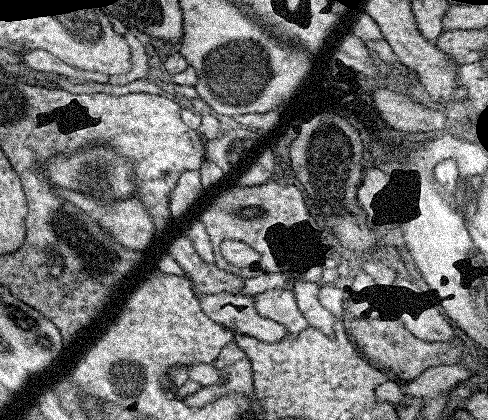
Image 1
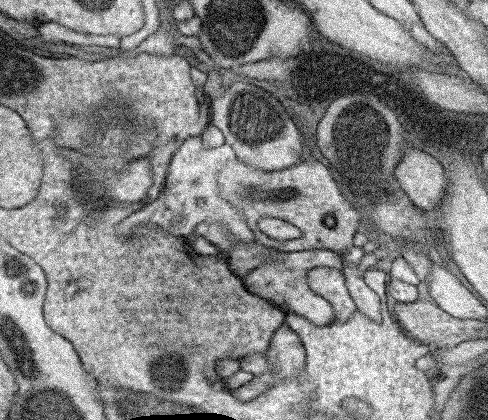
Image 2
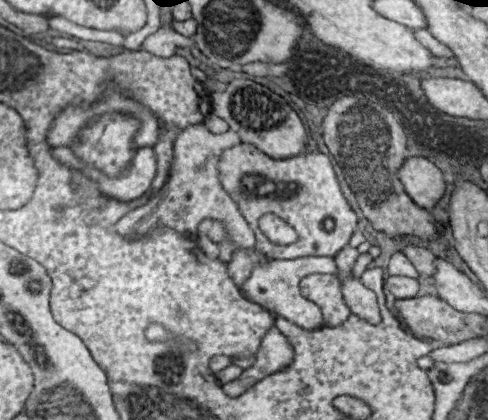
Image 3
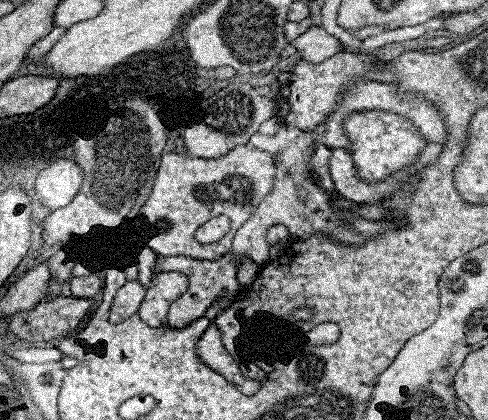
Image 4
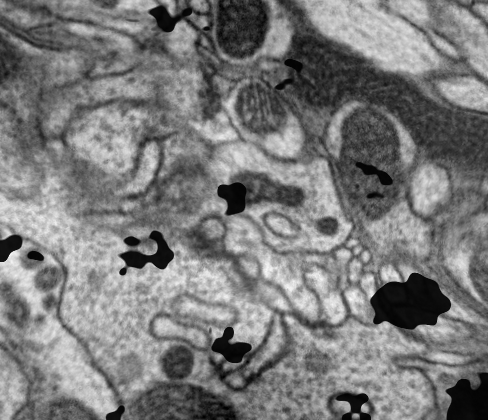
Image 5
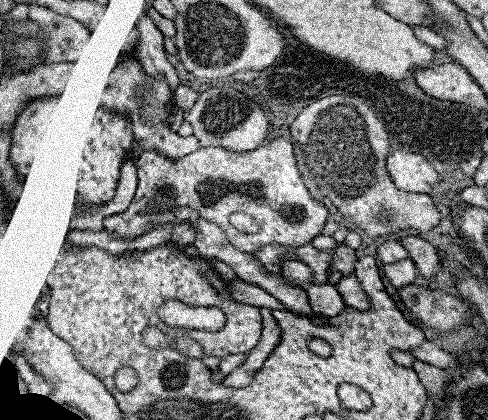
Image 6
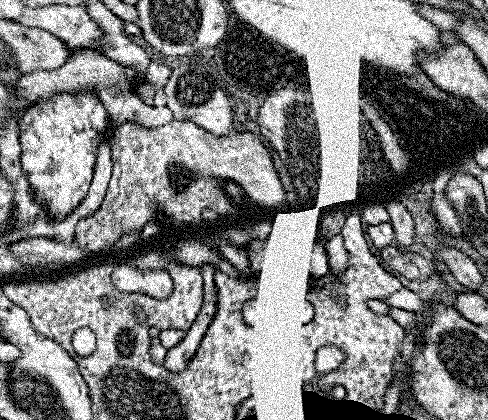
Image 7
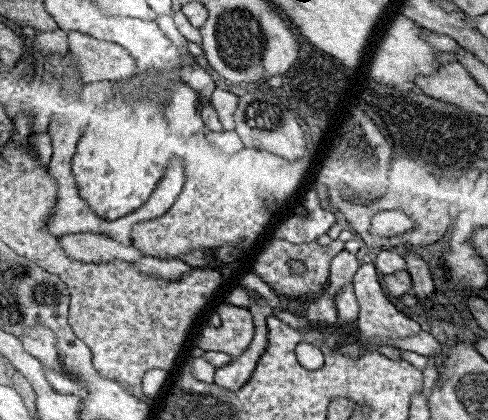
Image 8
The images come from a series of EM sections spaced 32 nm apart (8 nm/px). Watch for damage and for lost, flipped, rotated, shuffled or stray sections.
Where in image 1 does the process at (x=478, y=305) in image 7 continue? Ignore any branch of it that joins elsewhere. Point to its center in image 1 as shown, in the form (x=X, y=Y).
(x=485, y=408)

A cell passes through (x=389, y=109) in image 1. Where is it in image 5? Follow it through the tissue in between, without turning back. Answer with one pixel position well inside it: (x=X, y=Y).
(x=470, y=93)

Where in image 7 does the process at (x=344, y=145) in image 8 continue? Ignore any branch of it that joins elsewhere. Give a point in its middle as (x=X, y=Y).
(x=365, y=167)

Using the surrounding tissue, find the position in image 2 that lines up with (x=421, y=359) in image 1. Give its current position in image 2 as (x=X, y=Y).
(x=457, y=334)

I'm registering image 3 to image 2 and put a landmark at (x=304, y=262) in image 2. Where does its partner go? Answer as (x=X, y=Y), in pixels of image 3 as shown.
(x=297, y=270)

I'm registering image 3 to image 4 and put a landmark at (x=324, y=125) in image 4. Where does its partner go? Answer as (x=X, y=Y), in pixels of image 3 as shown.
(x=163, y=121)

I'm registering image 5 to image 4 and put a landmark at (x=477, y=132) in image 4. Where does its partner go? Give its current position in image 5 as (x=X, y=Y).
(x=14, y=130)

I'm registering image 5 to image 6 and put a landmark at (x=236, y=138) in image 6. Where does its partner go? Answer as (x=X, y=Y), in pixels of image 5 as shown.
(x=274, y=140)

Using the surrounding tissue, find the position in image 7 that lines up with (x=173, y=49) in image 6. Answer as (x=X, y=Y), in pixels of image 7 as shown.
(x=138, y=32)

